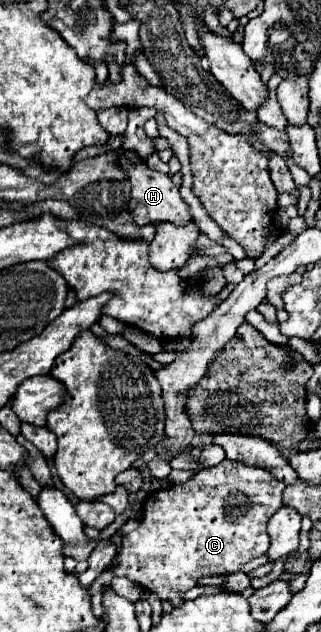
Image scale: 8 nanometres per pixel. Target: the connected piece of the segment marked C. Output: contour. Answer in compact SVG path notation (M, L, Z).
M223 460L209 470L197 472L185 484L173 484L169 488L151 492L143 502L139 528L123 536L121 550L109 564L109 570L115 576L125 576L137 582L147 592L155 592L161 600L169 600L173 602L173 606L181 606L183 594L189 588L197 586L197 580L201 576L239 572L245 562L267 552L267 522L283 506L283 490L285 484L279 482L271 472L241 462Z

